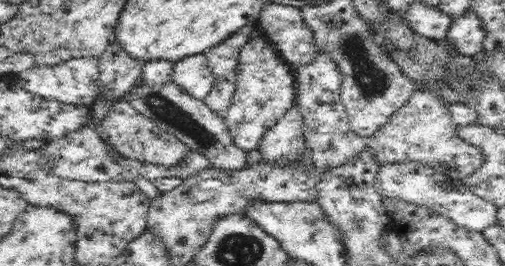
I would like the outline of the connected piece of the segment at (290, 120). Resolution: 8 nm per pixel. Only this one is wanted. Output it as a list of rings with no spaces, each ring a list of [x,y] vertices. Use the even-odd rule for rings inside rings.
[[[296,107],[287,109],[287,113],[277,119],[275,125],[262,136],[262,142],[258,148],[263,159],[267,161],[279,161],[289,167],[293,161],[299,160],[304,148],[304,118]]]

